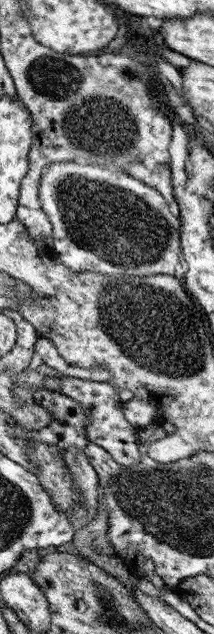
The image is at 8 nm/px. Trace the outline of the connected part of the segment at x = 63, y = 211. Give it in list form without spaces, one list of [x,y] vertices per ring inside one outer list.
[[[56,161],[43,168],[38,185],[39,203],[42,210],[46,213],[48,220],[53,228],[53,246],[52,252],[56,254],[59,262],[65,264],[76,272],[92,271],[95,273],[104,273],[105,275],[122,276],[154,276],[154,275],[176,275],[176,266],[180,264],[181,251],[181,222],[178,222],[176,216],[168,210],[167,200],[164,200],[162,193],[151,185],[144,184],[128,173],[124,173],[120,168],[103,167],[100,165],[85,165],[76,161]]]

